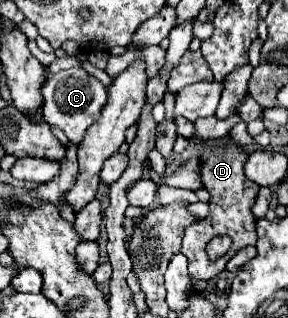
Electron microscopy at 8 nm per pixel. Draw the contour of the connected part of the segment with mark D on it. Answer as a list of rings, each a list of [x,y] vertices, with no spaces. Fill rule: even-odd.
[[[230,144],[230,146],[218,146],[218,148],[206,148],[200,156],[200,174],[202,174],[202,186],[210,192],[210,212],[206,218],[194,222],[192,226],[188,226],[184,240],[182,240],[182,254],[188,258],[188,272],[190,278],[194,280],[212,280],[216,278],[226,262],[244,246],[254,246],[256,244],[256,216],[252,214],[252,204],[258,196],[260,186],[256,186],[256,182],[250,182],[244,174],[244,162],[246,162],[248,154],[244,152],[242,146]],[[226,234],[232,238],[232,246],[230,250],[218,258],[216,262],[210,262],[206,256],[206,244],[210,242],[210,238]]]

